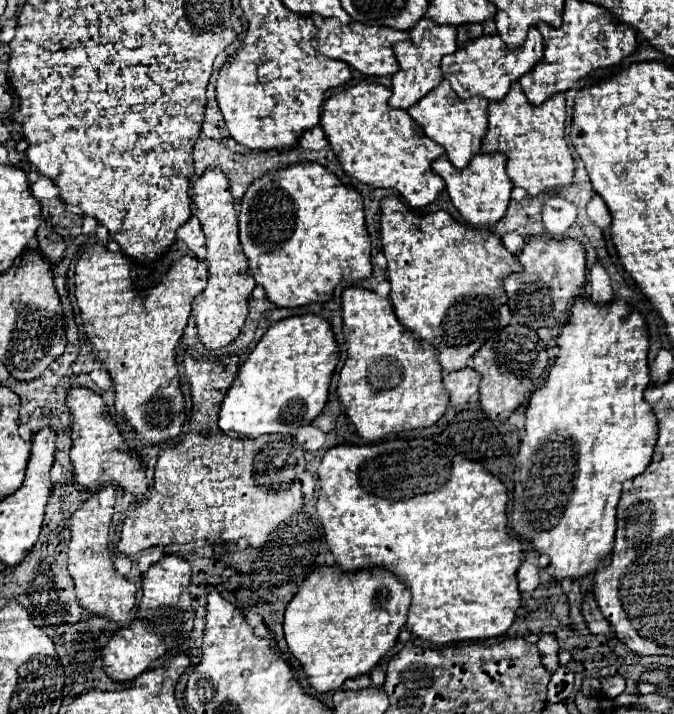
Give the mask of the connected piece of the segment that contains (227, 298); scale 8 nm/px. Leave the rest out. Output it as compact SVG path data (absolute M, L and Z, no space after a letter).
M208 169L192 185L194 189L194 215L198 217L202 231L206 235L206 265L208 265L208 285L192 303L192 317L196 319L198 339L206 349L220 349L232 343L248 315L248 299L256 283L248 277L248 263L242 255L238 241L238 221L234 213L234 199L230 193L230 183L218 169Z

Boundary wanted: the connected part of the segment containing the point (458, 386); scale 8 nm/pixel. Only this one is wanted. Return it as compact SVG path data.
M470 367L444 375L444 387L450 395L452 405L464 405L474 393L478 393L478 385L480 375Z

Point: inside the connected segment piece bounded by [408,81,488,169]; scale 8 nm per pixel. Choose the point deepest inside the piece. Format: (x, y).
(458, 126)

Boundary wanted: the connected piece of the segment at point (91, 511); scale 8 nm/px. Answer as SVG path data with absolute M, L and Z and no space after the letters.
M108 485L106 489L96 491L84 505L72 515L70 519L70 547L68 547L68 571L74 579L74 589L76 597L82 609L88 613L94 613L102 619L118 621L124 623L128 619L130 609L136 603L136 585L128 581L126 577L118 575L110 553L108 553L108 529L112 524L118 524L112 521L114 515L114 506L116 503L116 486Z

